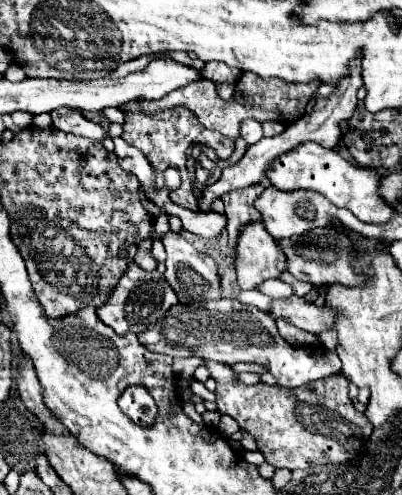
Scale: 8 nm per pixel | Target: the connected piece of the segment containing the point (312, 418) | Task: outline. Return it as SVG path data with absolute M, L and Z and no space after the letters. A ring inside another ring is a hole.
M207 361L205 365L209 367L211 377L217 381L215 405L219 413L231 415L241 429L249 431L255 437L259 451L265 455L265 461L277 469L287 467L293 471L293 469L307 469L313 465L327 465L327 463L339 465L351 461L355 457L353 447L363 447L373 433L373 425L369 425L369 421L365 421L365 415L353 407L349 399L349 381L345 381L341 373L327 377L325 381L311 382L307 387L281 389L279 385L265 385L265 383L243 385L237 381L237 375L227 365L217 365L215 361Z

